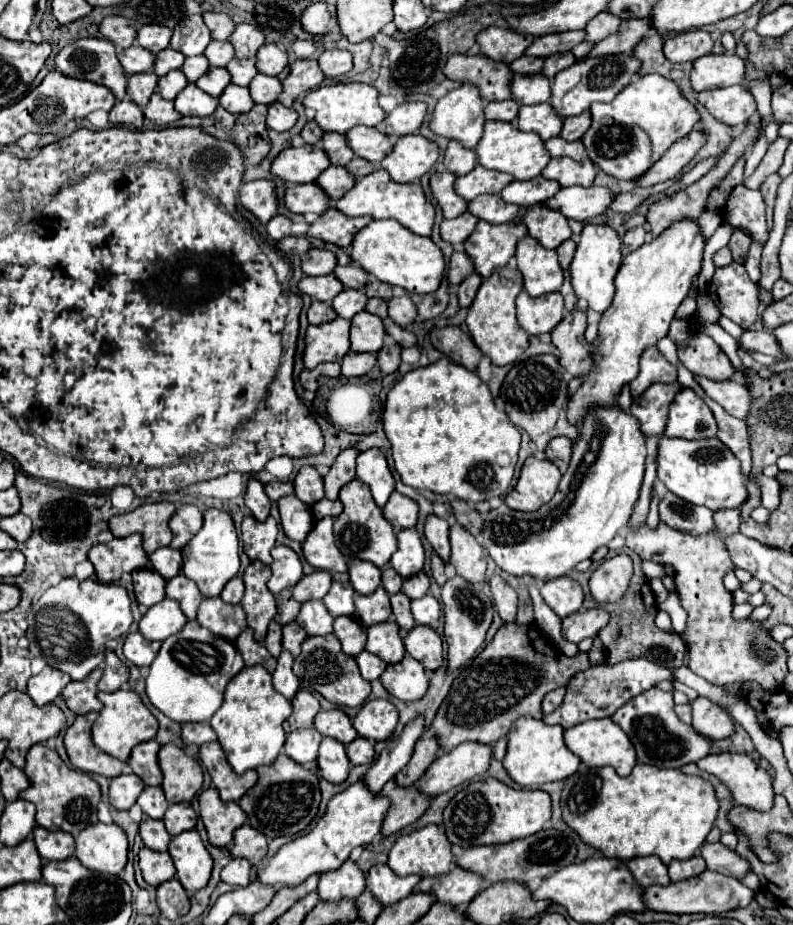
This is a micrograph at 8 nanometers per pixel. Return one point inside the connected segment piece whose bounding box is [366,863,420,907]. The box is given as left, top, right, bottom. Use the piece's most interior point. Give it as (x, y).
(388, 888)

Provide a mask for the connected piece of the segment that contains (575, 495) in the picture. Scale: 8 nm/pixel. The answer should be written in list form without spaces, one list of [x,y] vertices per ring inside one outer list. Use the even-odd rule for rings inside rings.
[[[596,407],[596,411],[590,411],[582,425],[582,437],[574,445],[570,467],[562,475],[562,481],[552,501],[542,505],[536,513],[520,513],[510,509],[508,505],[500,505],[484,517],[480,541],[486,547],[488,555],[496,561],[496,565],[502,571],[510,575],[530,575],[542,581],[564,577],[580,561],[590,559],[598,547],[608,545],[620,533],[620,529],[628,525],[644,477],[644,443],[646,437],[642,437],[640,423],[630,413],[624,413],[618,407]]]

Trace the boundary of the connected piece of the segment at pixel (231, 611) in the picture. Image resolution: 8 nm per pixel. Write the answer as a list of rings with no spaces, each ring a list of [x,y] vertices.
[[[220,597],[204,599],[198,607],[196,621],[228,641],[234,641],[246,629],[246,613],[242,607],[224,603]]]

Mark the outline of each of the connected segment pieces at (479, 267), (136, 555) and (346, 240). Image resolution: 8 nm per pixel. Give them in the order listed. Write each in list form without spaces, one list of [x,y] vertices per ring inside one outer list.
[[[478,221],[476,229],[472,231],[472,235],[464,241],[464,253],[472,259],[474,271],[476,271],[482,279],[486,279],[496,267],[502,267],[502,265],[508,263],[508,259],[510,259],[510,257],[514,255],[514,251],[516,251],[516,243],[518,243],[524,235],[528,235],[526,225],[510,225],[510,223],[506,223],[506,225],[490,225],[490,223],[486,223],[486,221]]]
[[[138,533],[112,539],[104,545],[94,545],[88,551],[88,559],[96,567],[96,575],[102,583],[114,583],[124,573],[132,573],[148,565],[148,555],[142,549],[142,537]]]
[[[330,207],[308,227],[306,235],[322,239],[326,243],[334,243],[342,249],[348,249],[354,235],[370,221],[372,221],[370,217],[356,217],[356,219],[346,217],[336,207]]]

